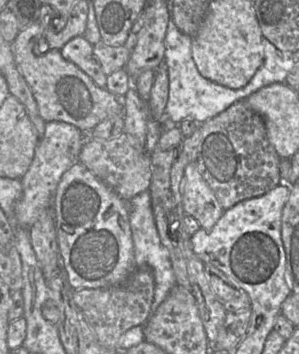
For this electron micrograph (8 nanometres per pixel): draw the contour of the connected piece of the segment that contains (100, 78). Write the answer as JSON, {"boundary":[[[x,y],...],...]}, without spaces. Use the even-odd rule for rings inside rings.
{"boundary":[[[78,36],[67,42],[59,51],[64,59],[74,63],[98,87],[105,88],[107,75],[93,54],[93,44]]]}

